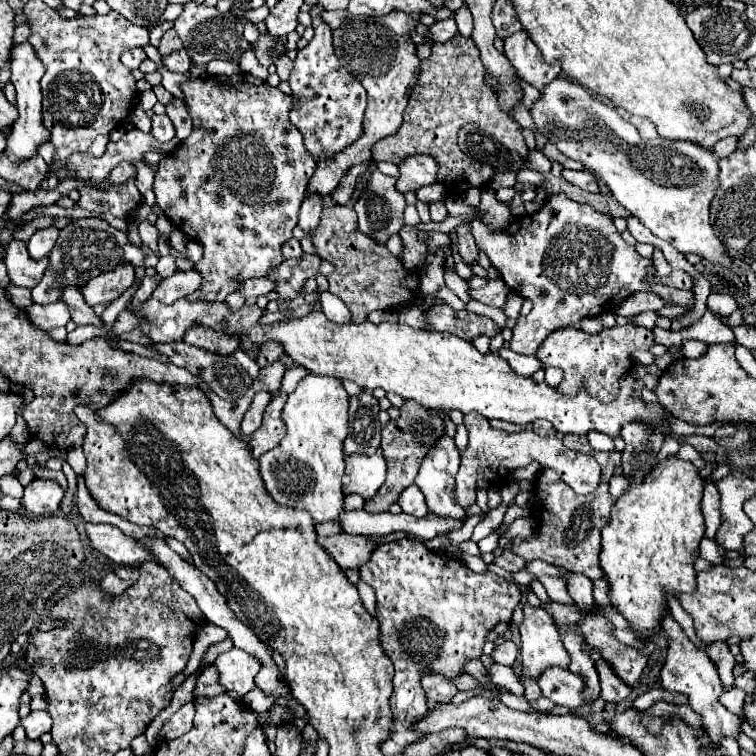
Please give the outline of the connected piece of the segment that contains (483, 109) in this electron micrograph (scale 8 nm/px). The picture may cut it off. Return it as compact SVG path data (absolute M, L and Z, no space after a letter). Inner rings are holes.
M456 34L456 38L452 38L450 42L432 44L432 56L428 60L422 60L418 82L412 88L408 106L404 110L404 122L396 134L374 144L372 148L374 162L400 164L408 156L428 154L438 160L442 172L442 176L438 176L438 182L446 186L448 194L460 196L472 186L478 188L486 186L494 172L490 168L484 168L470 156L464 156L464 152L456 144L460 126L472 120L470 110L474 110L476 124L488 128L488 132L494 138L498 138L506 148L512 148L514 152L526 156L528 148L522 138L520 124L514 122L506 112L502 112L496 94L484 84L484 72L486 70L480 60L480 50L476 48L476 44L472 44L472 40L466 40L460 34Z

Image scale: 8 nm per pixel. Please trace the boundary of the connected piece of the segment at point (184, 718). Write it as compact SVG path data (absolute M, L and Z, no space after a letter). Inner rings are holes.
M188 702L184 704L162 728L162 738L166 740L174 740L174 738L180 738L184 736L184 732L188 732L192 728L192 718L194 718L194 704Z

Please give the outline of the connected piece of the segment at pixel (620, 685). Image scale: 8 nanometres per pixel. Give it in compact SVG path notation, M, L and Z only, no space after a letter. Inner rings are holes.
M584 644L584 648L586 648L586 652L592 656L592 660L594 660L594 664L596 664L596 670L598 670L598 676L600 676L600 688L602 688L600 696L602 696L606 702L612 702L612 704L618 704L618 702L622 702L624 698L628 698L630 686L626 686L626 684L612 672L612 668L608 668L606 660L602 660L600 654L598 654L594 648L590 648L588 644Z

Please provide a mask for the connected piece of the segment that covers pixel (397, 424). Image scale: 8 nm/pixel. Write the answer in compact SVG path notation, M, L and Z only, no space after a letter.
M412 400L404 402L404 406L400 408L400 418L390 420L382 428L382 448L384 448L384 458L388 462L388 476L386 476L386 482L376 492L376 496L364 504L366 512L386 512L390 504L398 500L400 492L410 484L414 484L422 458L428 454L430 446L442 434L444 434L444 422L438 416L428 414L426 408L420 408L420 404L412 404Z

